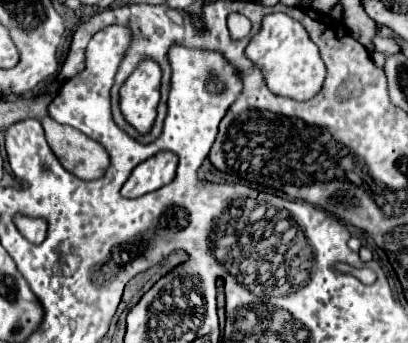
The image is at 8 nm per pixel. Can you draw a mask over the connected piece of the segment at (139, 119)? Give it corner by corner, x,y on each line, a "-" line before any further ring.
141,60
133,74
119,90
119,108
125,120
139,132
147,134
157,118
157,104
161,100
161,68
153,60

